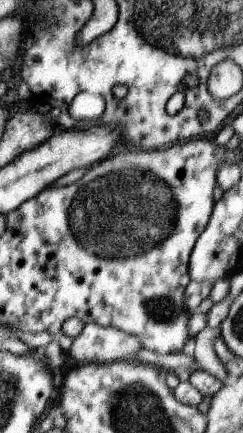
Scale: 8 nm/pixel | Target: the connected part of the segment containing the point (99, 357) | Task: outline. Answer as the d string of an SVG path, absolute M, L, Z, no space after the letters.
M86 323L82 333L73 340L67 356L79 364L112 363L134 358L142 350L136 336L95 323Z

